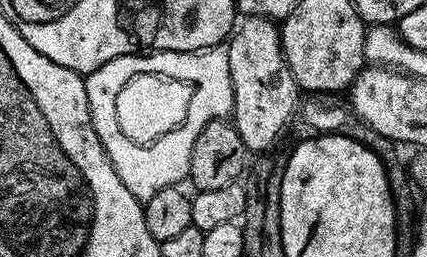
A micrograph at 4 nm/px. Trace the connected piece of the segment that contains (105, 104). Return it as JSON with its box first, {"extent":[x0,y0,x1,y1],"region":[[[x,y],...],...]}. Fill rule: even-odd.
{"extent":[85,45,234,204],"region":[[[220,45],[210,50],[156,50],[116,56],[116,60],[108,60],[108,64],[100,64],[100,68],[85,75],[92,128],[112,168],[116,168],[116,176],[120,176],[124,188],[128,188],[128,192],[132,192],[132,196],[136,196],[139,202],[145,204],[149,198],[156,196],[156,192],[160,192],[160,188],[185,183],[190,173],[192,144],[196,144],[196,136],[204,132],[204,124],[217,118],[229,119],[233,115],[234,97],[226,52],[227,47]],[[138,74],[164,74],[171,78],[183,78],[194,88],[182,125],[149,144],[128,140],[116,120],[116,96],[120,96],[120,88],[124,88],[124,84],[128,84],[128,80]]]}

